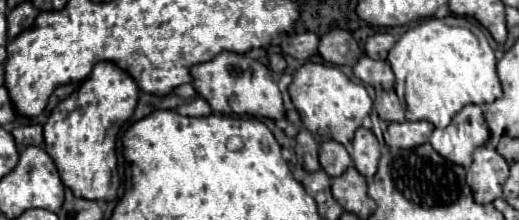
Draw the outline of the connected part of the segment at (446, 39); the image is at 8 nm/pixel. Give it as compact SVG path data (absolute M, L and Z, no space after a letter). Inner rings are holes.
M447 16L447 18L427 18L417 26L409 28L397 44L389 50L391 68L395 72L395 90L401 102L405 105L406 120L427 120L435 128L445 128L451 118L467 104L489 104L501 96L501 82L495 70L497 58L479 30L479 26L471 24L467 18L461 16Z

